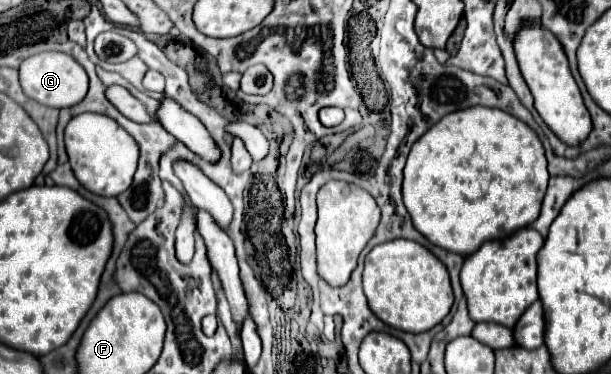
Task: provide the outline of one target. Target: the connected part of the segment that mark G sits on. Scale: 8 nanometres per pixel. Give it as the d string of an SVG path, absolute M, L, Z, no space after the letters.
M39 52L23 60L19 68L19 82L27 98L49 108L69 108L79 104L85 98L89 86L89 78L83 66L63 52Z

